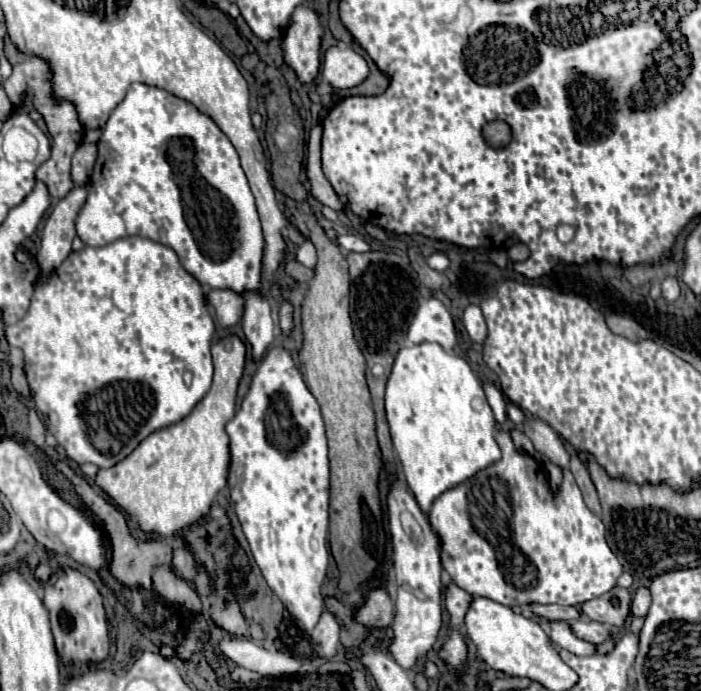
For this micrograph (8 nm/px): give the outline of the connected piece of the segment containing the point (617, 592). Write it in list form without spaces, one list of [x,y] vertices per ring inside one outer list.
[[[615,586],[609,594],[585,602],[581,610],[595,622],[621,628],[629,616],[629,602],[631,602],[631,592],[627,588]]]

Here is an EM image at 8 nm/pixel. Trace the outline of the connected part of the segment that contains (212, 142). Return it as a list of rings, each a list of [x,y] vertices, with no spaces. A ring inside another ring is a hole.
[[[139,82],[131,84],[123,102],[113,110],[103,128],[99,156],[87,190],[87,200],[75,220],[77,236],[85,246],[97,248],[125,236],[143,236],[173,248],[181,266],[203,286],[233,290],[235,294],[243,296],[243,332],[253,346],[255,360],[263,358],[265,350],[273,342],[275,330],[271,302],[261,294],[265,238],[261,232],[255,198],[241,168],[239,156],[223,130],[207,114],[197,110],[191,102],[175,98],[167,90]],[[171,138],[177,138],[177,168],[167,150],[167,142]],[[187,218],[199,218],[199,222],[187,224]]]

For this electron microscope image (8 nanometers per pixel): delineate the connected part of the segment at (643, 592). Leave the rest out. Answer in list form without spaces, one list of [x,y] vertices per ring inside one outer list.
[[[645,586],[637,588],[637,592],[633,596],[633,602],[631,602],[631,614],[633,616],[645,616],[649,606],[651,606],[651,592],[649,592],[649,588],[645,588]]]

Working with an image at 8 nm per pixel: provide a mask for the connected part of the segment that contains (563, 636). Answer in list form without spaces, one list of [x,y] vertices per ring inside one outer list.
[[[549,620],[549,638],[559,646],[565,648],[577,656],[591,656],[595,654],[595,644],[585,642],[569,630],[569,622],[565,620]]]

